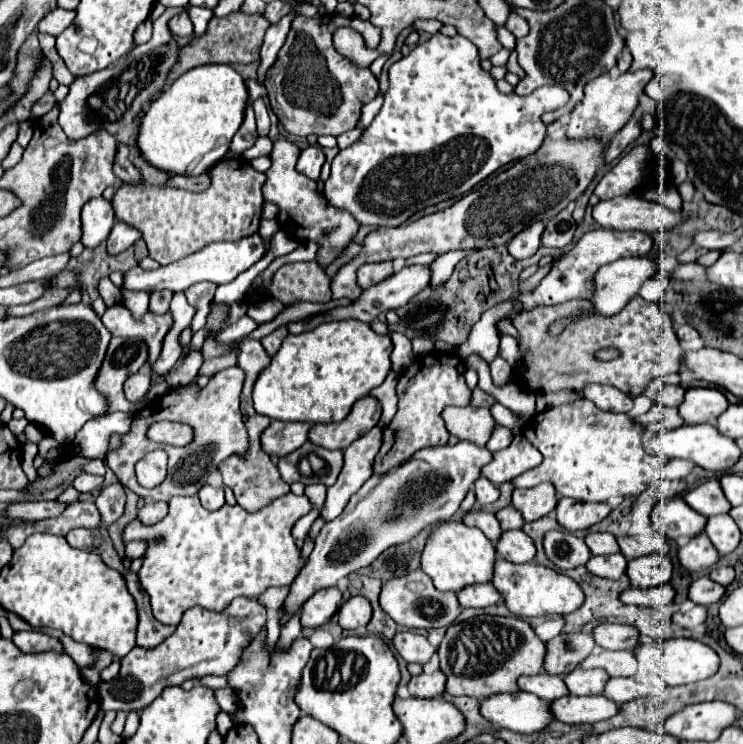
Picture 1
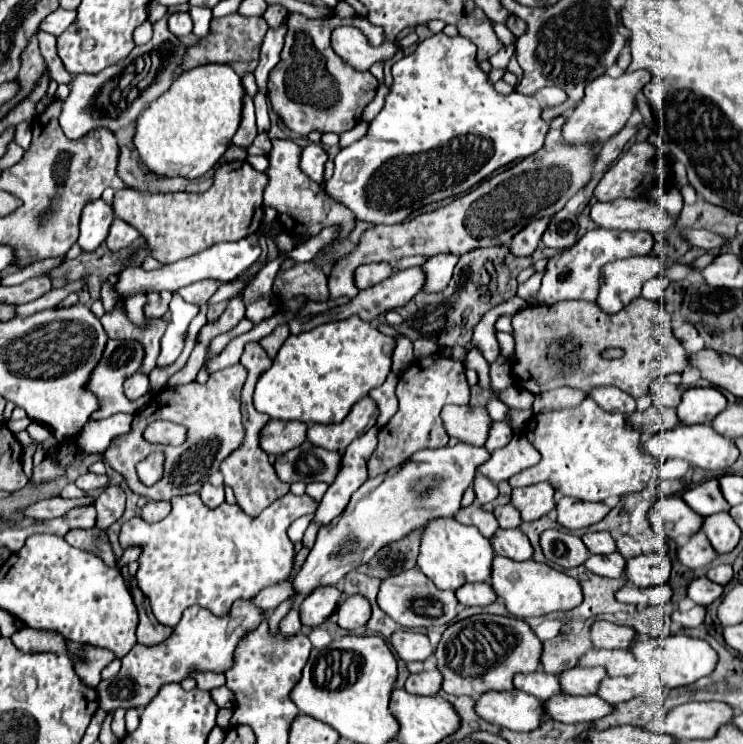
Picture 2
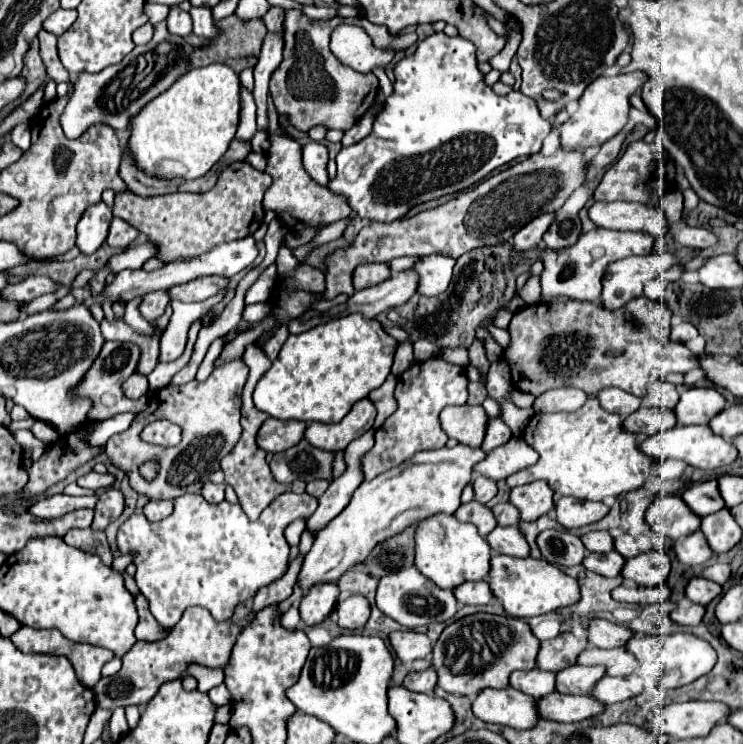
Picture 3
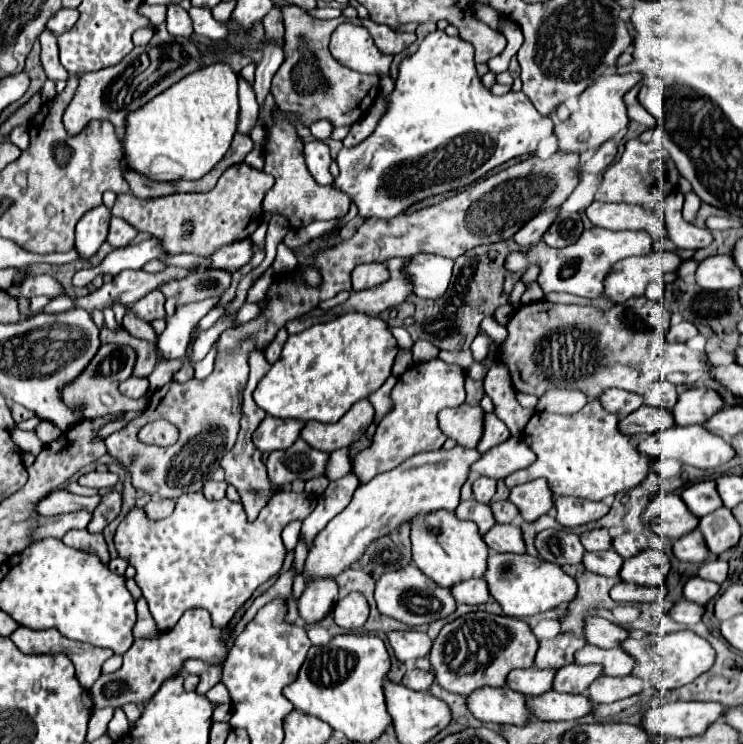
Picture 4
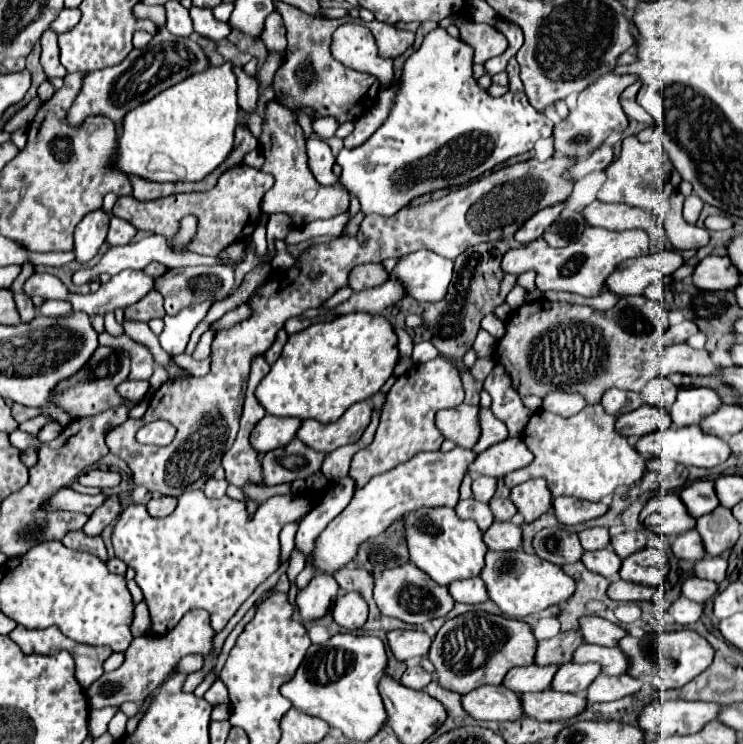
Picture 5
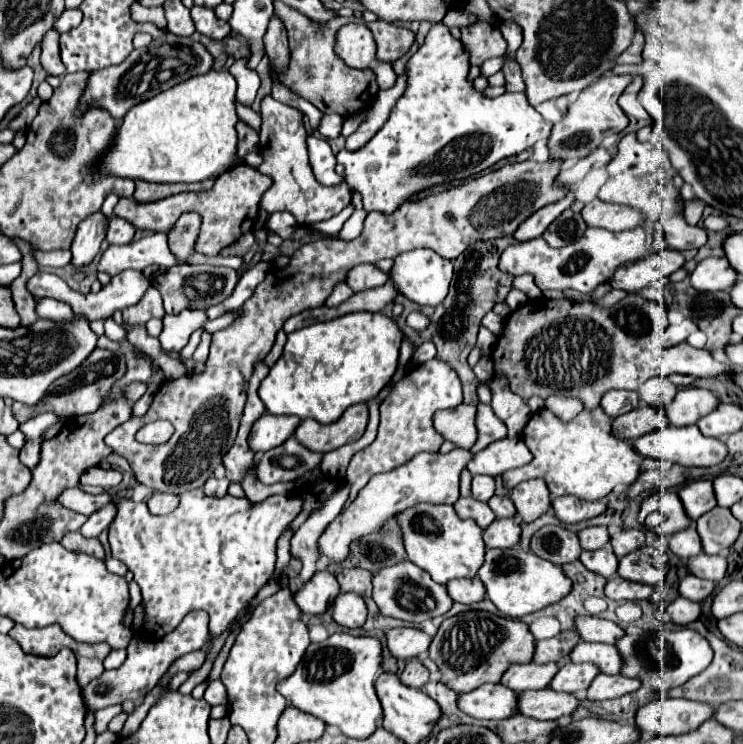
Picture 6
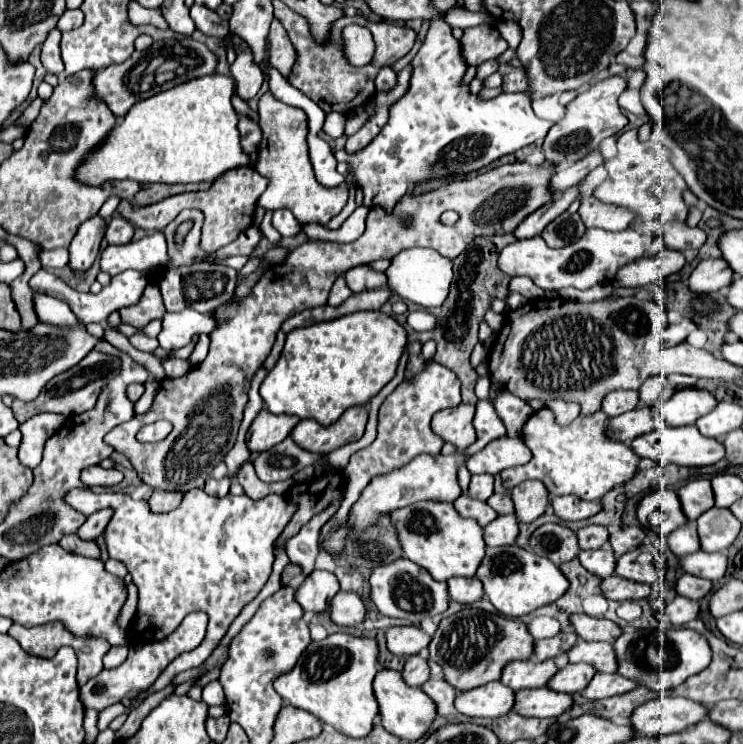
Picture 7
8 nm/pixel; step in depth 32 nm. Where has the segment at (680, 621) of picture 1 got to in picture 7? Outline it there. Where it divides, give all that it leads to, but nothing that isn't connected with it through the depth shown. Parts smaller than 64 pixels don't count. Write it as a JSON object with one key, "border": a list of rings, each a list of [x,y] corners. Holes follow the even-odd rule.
{"border":[[[676,596],[672,602],[664,606],[664,614],[668,616],[672,626],[684,626],[686,622],[694,620],[698,616],[698,602],[688,600],[686,596]]]}

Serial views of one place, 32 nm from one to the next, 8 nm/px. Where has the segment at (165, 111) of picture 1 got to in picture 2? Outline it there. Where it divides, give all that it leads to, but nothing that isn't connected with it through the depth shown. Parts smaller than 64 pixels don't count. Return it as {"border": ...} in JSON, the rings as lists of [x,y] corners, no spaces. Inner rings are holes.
{"border":[[[206,64],[206,66],[198,66],[180,74],[174,80],[174,84],[168,88],[168,92],[156,98],[136,118],[136,134],[132,138],[132,144],[134,144],[134,150],[138,152],[140,164],[148,172],[164,176],[164,178],[204,176],[228,150],[232,136],[238,130],[240,112],[242,112],[242,96],[244,96],[244,88],[242,88],[240,76],[228,64]]]}

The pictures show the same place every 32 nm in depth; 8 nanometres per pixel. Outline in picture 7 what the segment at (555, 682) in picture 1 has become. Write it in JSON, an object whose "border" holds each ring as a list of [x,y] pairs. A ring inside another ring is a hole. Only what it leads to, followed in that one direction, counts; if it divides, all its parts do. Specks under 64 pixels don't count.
{"border":[[[514,660],[504,666],[500,682],[512,690],[522,688],[540,688],[558,672],[552,660],[544,660],[544,664],[536,664],[534,660]]]}

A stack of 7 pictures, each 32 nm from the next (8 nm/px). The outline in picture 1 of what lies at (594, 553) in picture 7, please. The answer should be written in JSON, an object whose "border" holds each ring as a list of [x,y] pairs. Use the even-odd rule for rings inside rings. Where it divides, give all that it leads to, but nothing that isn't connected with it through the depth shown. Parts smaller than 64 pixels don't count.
{"border":[[[616,552],[616,554],[610,554],[610,556],[592,556],[586,564],[586,568],[600,576],[600,578],[610,578],[610,580],[618,580],[624,570],[626,570],[626,558]]]}

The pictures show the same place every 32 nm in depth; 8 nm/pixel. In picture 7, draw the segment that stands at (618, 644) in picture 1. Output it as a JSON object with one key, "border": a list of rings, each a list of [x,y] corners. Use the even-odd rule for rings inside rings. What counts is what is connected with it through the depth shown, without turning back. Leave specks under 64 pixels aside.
{"border":[[[572,614],[570,624],[582,640],[602,640],[614,642],[620,636],[620,626],[606,618],[592,618],[586,614]]]}

